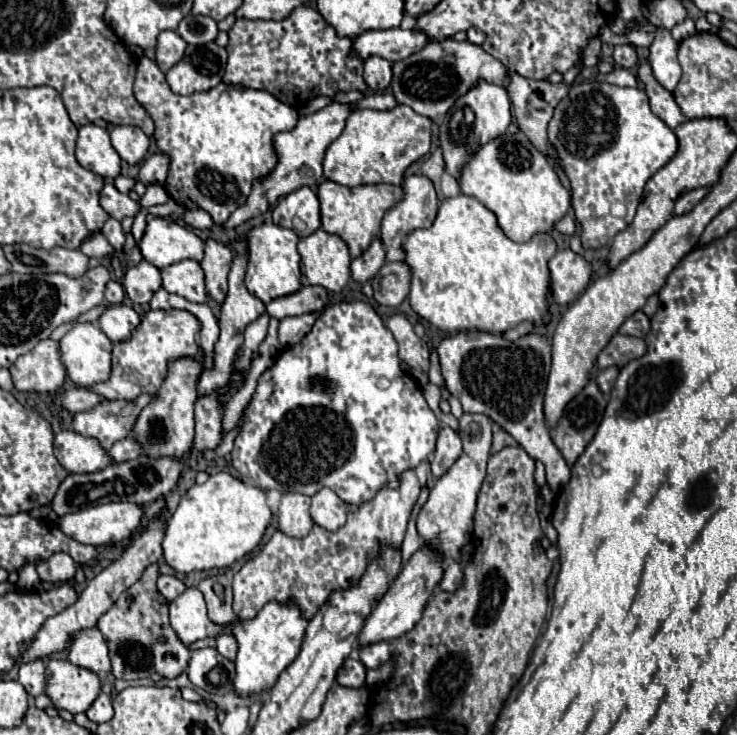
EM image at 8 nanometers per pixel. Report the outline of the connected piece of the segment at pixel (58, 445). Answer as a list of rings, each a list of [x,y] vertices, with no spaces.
[[[60,431],[54,439],[54,453],[68,473],[94,473],[112,463],[110,457],[106,457],[108,451],[102,449],[102,445],[94,437],[84,437],[76,431]]]

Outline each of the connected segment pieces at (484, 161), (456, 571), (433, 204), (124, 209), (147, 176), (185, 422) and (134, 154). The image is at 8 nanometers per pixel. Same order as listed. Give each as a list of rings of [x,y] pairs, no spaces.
[[[518,131],[518,133],[504,133],[498,135],[494,141],[482,145],[478,153],[470,157],[470,161],[462,167],[460,173],[460,189],[464,195],[470,195],[484,203],[498,219],[498,227],[504,231],[504,235],[516,243],[526,243],[534,233],[546,233],[552,229],[554,221],[562,219],[566,211],[570,209],[570,197],[566,187],[562,185],[558,173],[554,167],[548,163],[548,159],[528,141],[528,137]]]
[[[452,561],[452,563],[444,569],[444,577],[442,577],[442,581],[440,581],[438,587],[440,587],[442,591],[452,593],[452,591],[456,591],[456,589],[462,587],[462,581],[464,581],[464,571],[462,571],[462,567],[460,567],[456,561]]]
[[[410,175],[402,181],[402,189],[404,195],[402,199],[386,211],[384,221],[382,221],[382,231],[380,231],[380,239],[386,247],[386,261],[402,261],[404,259],[404,251],[402,251],[402,241],[404,237],[420,227],[430,227],[434,223],[434,217],[438,213],[438,197],[434,191],[432,181],[426,175]]]
[[[110,181],[104,185],[104,189],[102,189],[102,193],[100,193],[100,205],[102,205],[102,209],[104,209],[110,217],[114,217],[114,219],[118,219],[118,221],[122,221],[122,219],[128,217],[128,215],[134,217],[134,215],[140,211],[138,203],[136,203],[132,197],[120,193]]]
[[[154,153],[152,157],[148,157],[140,165],[138,181],[144,183],[146,187],[148,185],[154,185],[154,183],[164,183],[166,181],[166,173],[168,173],[168,163],[170,163],[170,159],[166,155]]]
[[[202,351],[194,357],[174,359],[168,365],[168,375],[154,399],[142,409],[132,435],[142,443],[142,451],[150,457],[184,457],[192,449],[194,439],[194,401],[198,399],[198,379],[204,371]]]
[[[132,125],[110,127],[110,139],[112,139],[112,147],[116,149],[116,153],[128,165],[140,163],[150,147],[150,137],[144,135],[142,129],[132,127]]]

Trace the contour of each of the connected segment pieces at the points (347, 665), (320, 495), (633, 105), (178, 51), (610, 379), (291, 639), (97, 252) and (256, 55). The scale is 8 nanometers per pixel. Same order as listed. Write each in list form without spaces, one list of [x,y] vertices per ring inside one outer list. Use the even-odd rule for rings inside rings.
[[[348,657],[342,663],[336,675],[336,681],[344,687],[364,687],[364,679],[366,679],[366,667],[358,659],[352,659],[352,657]]]
[[[320,489],[312,497],[310,513],[314,523],[328,531],[336,531],[346,523],[346,503],[332,489]]]
[[[578,83],[570,89],[570,95],[560,101],[560,105],[554,111],[554,117],[548,125],[548,135],[550,143],[556,147],[564,173],[570,181],[572,187],[572,207],[576,213],[576,219],[582,223],[582,245],[584,249],[598,249],[610,239],[626,229],[630,221],[636,215],[636,209],[642,201],[644,195],[644,185],[646,181],[660,169],[664,167],[676,153],[678,149],[678,139],[674,131],[660,119],[656,117],[650,107],[648,107],[648,97],[642,89],[634,87],[616,87],[608,83]],[[614,201],[620,201],[628,207],[626,217],[618,219],[610,215],[610,205]]]
[[[162,31],[158,35],[158,45],[156,45],[156,65],[162,71],[168,71],[182,59],[184,49],[186,41],[176,31]]]
[[[608,367],[608,369],[604,369],[604,371],[598,373],[598,385],[600,385],[600,389],[602,389],[604,395],[610,393],[610,389],[612,389],[612,385],[614,385],[614,381],[616,381],[618,371],[620,371],[618,367]]]
[[[266,603],[254,619],[236,621],[232,633],[238,641],[238,657],[236,657],[236,679],[234,689],[240,695],[260,693],[266,687],[272,687],[278,675],[298,657],[302,647],[302,637],[306,633],[308,619],[304,619],[300,607],[296,603]]]
[[[98,231],[98,233],[92,233],[82,245],[80,245],[80,251],[86,253],[86,257],[96,257],[96,259],[104,259],[104,257],[110,257],[114,253],[112,245],[106,241],[106,237]]]
[[[300,5],[282,21],[236,19],[228,39],[224,81],[268,91],[294,109],[302,109],[320,95],[334,99],[338,91],[368,91],[362,77],[362,61],[350,55],[352,41],[338,37],[336,29],[308,5]]]

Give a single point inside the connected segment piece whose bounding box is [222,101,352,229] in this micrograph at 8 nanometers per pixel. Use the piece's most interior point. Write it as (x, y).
(299, 153)

